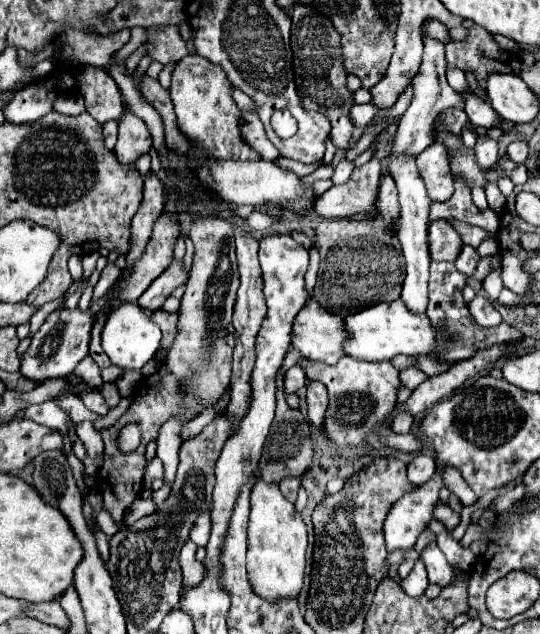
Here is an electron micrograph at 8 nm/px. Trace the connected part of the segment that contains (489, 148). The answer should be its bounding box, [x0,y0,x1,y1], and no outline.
[475,136,497,170]

